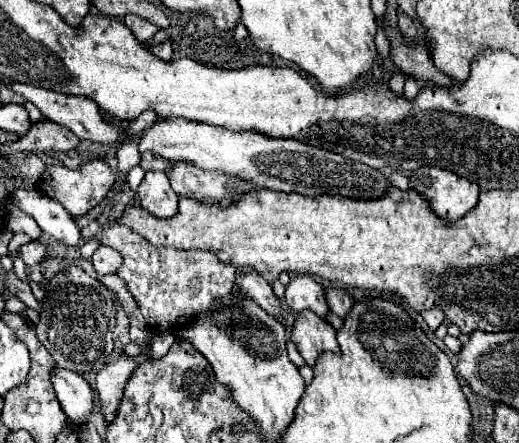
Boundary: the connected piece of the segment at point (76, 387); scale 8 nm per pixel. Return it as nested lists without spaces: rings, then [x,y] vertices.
[[[56,367],[50,375],[50,381],[68,419],[78,425],[88,423],[90,411],[94,407],[94,393],[90,385],[84,381],[84,377],[68,369]]]

